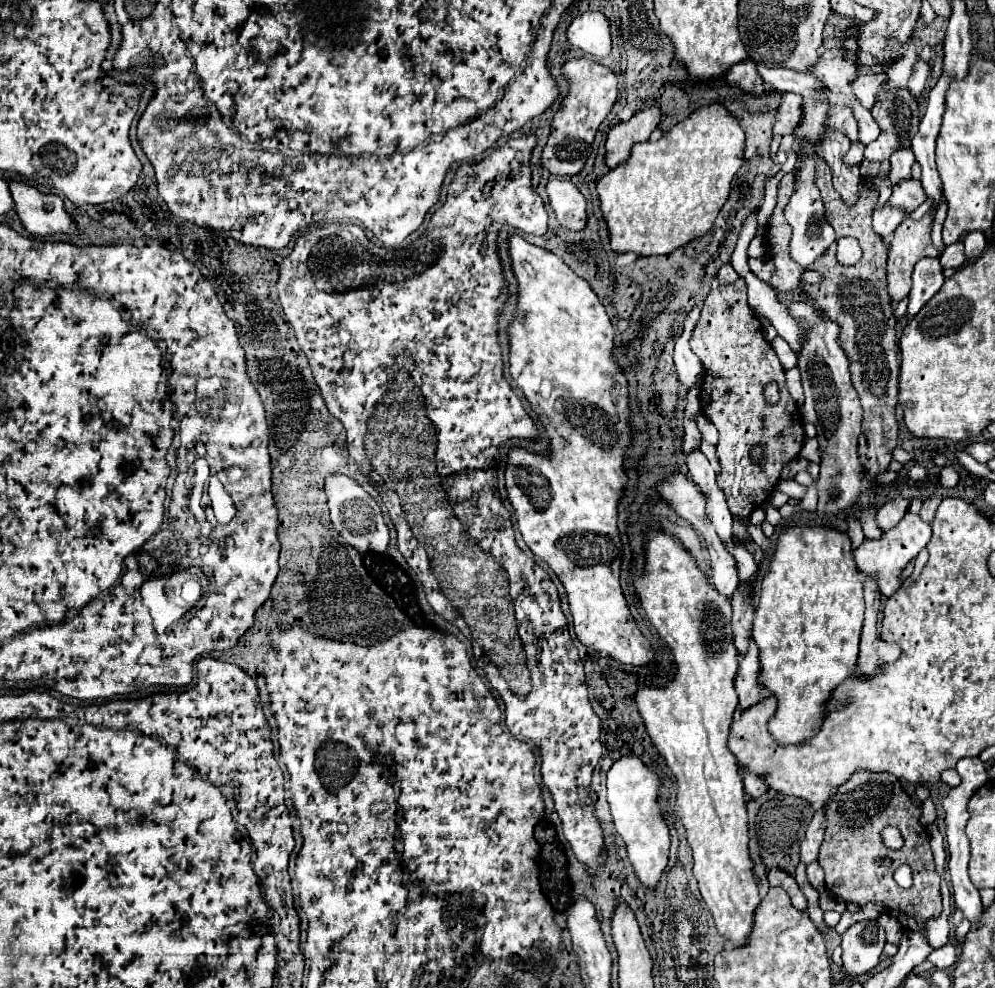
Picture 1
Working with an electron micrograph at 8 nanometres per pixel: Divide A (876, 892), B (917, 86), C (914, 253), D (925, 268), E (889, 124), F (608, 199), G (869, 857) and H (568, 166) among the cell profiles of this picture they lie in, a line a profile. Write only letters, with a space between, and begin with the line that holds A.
A G
B
C
D
E
F
H

